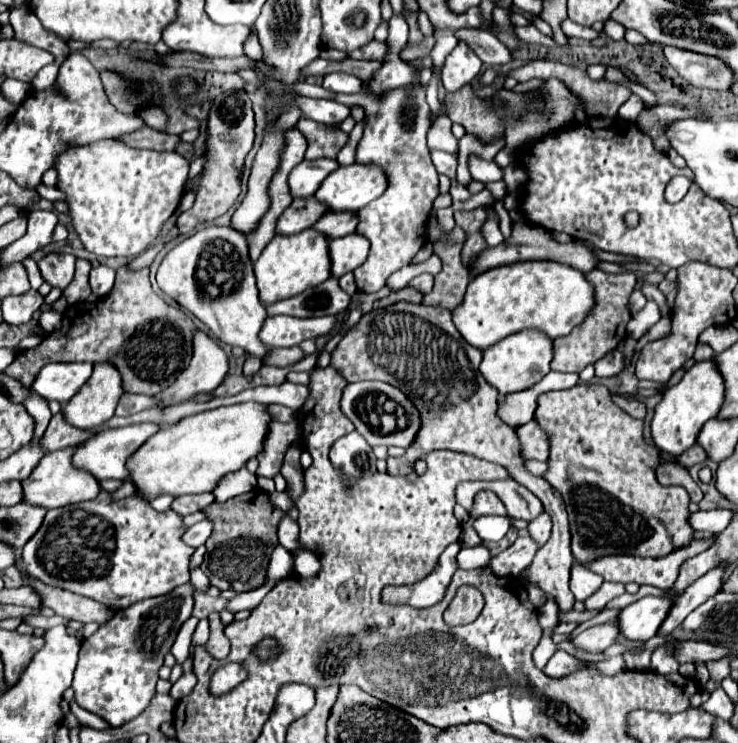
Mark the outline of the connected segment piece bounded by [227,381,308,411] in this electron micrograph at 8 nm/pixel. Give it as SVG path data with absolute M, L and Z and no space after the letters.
M282 383L278 387L254 387L254 389L246 389L237 396L228 398L228 404L235 404L240 401L254 401L254 403L262 403L262 405L270 405L270 403L282 403L290 409L300 409L300 405L304 403L304 399L308 389L306 385L296 385L296 383Z

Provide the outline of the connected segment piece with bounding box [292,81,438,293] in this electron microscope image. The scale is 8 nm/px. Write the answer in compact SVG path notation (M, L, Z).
M300 81L292 87L292 93L334 99L348 107L364 107L368 123L356 147L356 163L382 167L388 177L388 187L378 199L358 211L356 233L364 235L370 241L370 255L366 263L354 269L354 277L358 291L378 293L386 285L386 279L400 267L408 265L426 243L426 219L430 215L434 199L438 197L438 173L434 165L430 165L430 151L426 147L426 131L432 125L430 107L426 103L426 89L416 83L404 89L388 91L384 97L372 97L364 93L338 95L326 91L320 85Z

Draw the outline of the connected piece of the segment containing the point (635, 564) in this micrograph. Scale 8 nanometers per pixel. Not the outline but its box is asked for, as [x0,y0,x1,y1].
[578,535,718,589]

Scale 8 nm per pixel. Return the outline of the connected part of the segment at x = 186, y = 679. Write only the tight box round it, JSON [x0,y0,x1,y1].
[170,657,197,701]

